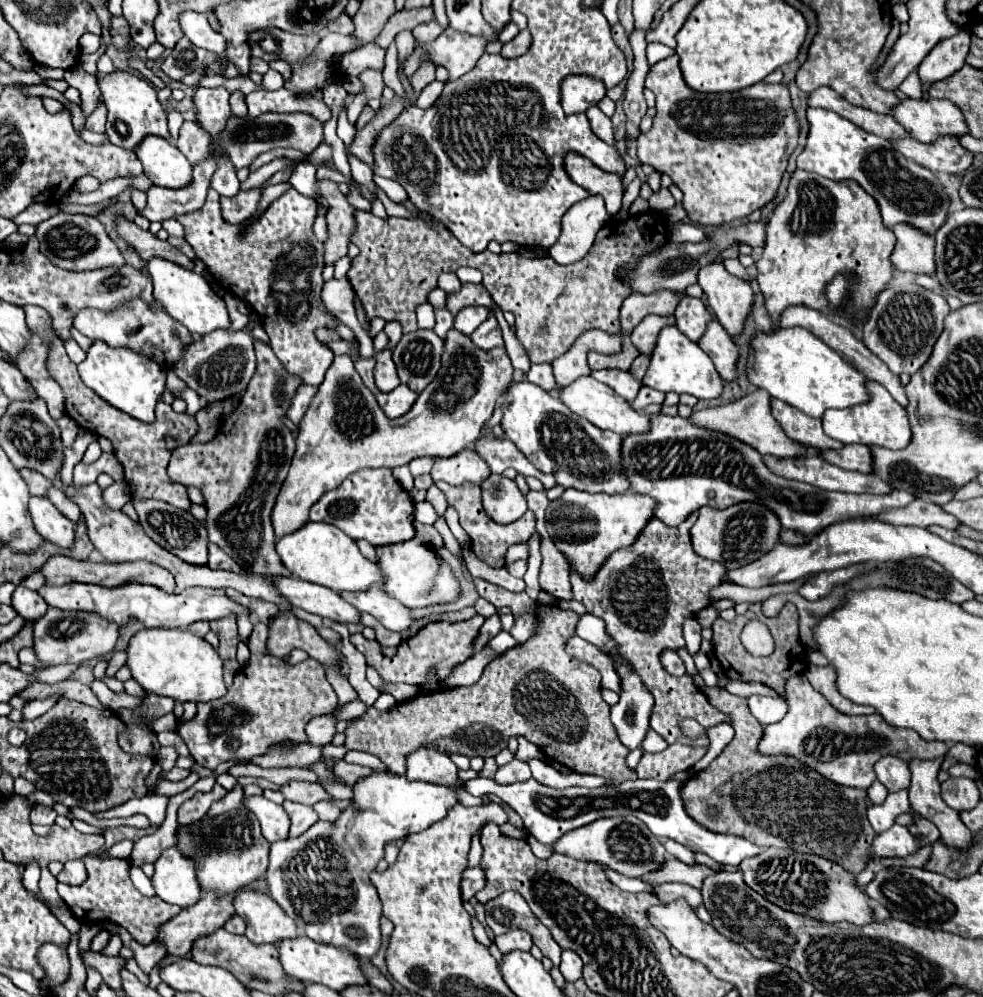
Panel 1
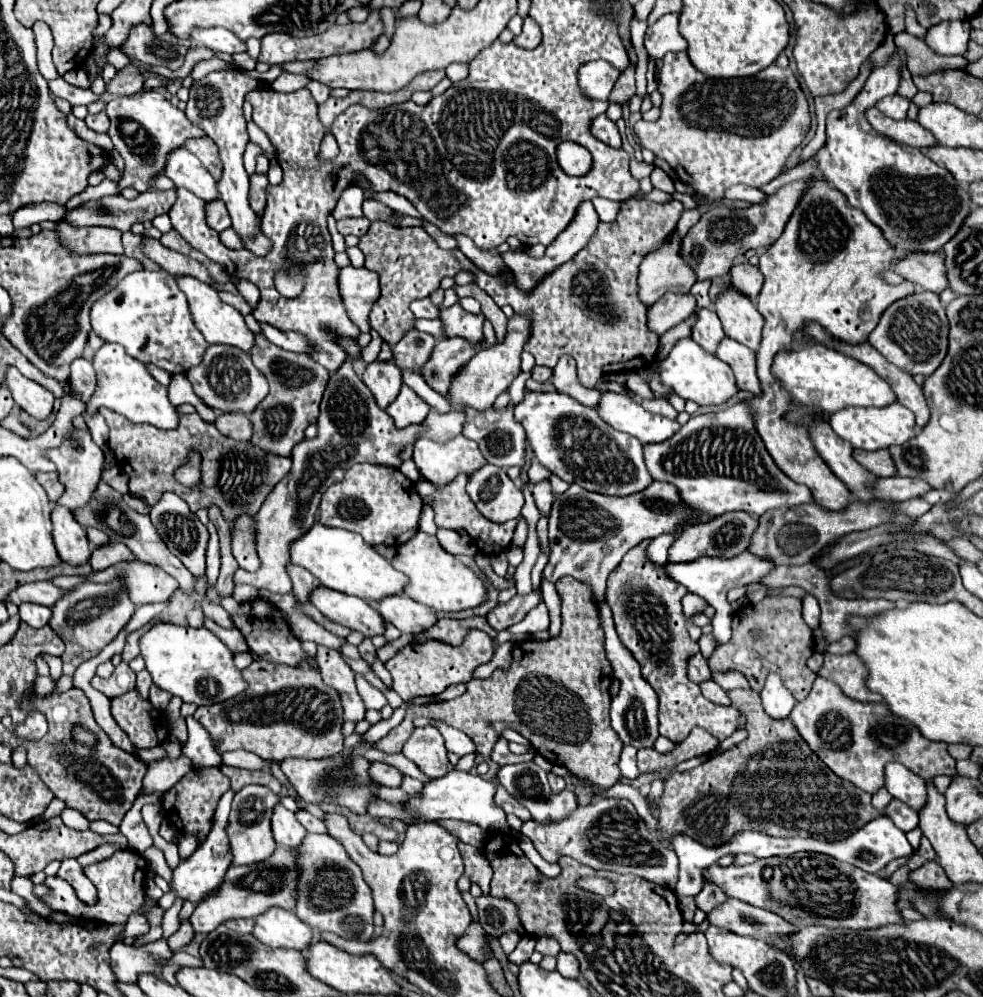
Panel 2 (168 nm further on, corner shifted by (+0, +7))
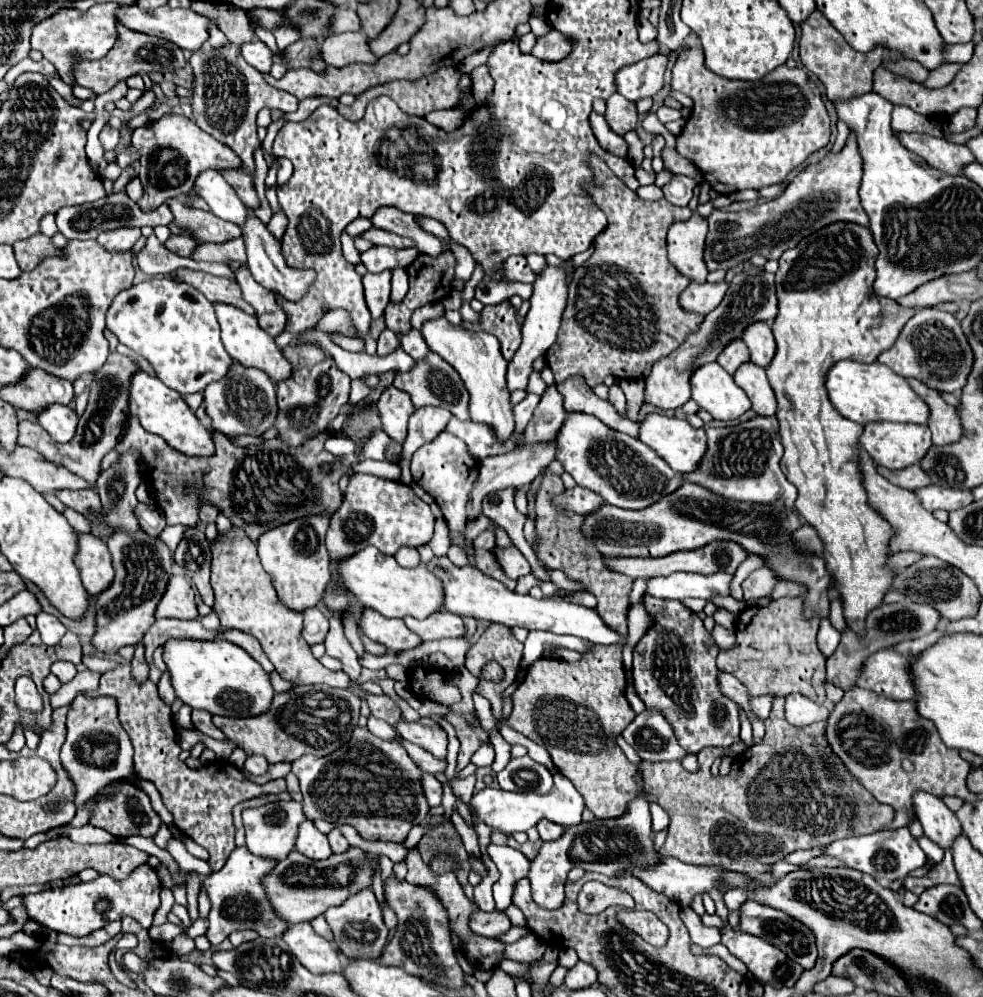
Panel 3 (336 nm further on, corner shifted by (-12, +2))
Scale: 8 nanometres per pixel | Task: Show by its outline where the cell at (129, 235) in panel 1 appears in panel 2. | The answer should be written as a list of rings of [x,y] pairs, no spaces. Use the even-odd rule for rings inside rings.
[[[142,235],[140,247],[142,247],[142,253],[144,253],[148,259],[152,259],[154,263],[158,263],[158,265],[160,265],[164,271],[168,271],[170,275],[192,275],[192,277],[198,277],[200,281],[210,283],[210,285],[216,287],[216,289],[226,289],[226,291],[230,291],[230,293],[238,293],[238,289],[236,289],[236,285],[232,285],[232,281],[228,281],[226,285],[216,285],[216,283],[212,283],[210,277],[208,277],[208,271],[206,271],[206,267],[204,267],[202,263],[194,261],[192,257],[184,257],[182,253],[178,253],[178,251],[174,251],[174,249],[168,249],[168,247],[160,245],[158,239],[150,239],[150,237]]]

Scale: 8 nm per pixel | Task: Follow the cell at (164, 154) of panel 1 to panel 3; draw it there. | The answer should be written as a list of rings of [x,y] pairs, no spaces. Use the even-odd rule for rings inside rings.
[[[208,170],[206,174],[200,174],[198,182],[194,184],[194,192],[208,202],[210,212],[214,216],[234,222],[238,226],[246,222],[248,212],[244,202],[236,196],[234,188],[216,170]]]

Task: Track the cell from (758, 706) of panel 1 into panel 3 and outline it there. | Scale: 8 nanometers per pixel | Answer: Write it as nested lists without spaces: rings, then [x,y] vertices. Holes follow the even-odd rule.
[[[802,694],[786,696],[786,720],[794,726],[810,726],[814,722],[826,720],[828,708],[812,702]]]

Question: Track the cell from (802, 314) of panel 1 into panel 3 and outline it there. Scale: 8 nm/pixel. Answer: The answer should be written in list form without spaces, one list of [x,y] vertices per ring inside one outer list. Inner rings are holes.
[[[908,380],[908,382],[914,388],[914,392],[920,394],[922,400],[930,406],[932,414],[930,414],[928,428],[932,430],[934,446],[946,446],[946,444],[958,442],[964,436],[964,428],[962,428],[956,408],[946,404],[944,398],[940,396],[940,392],[924,386],[922,382],[918,382],[918,380]]]

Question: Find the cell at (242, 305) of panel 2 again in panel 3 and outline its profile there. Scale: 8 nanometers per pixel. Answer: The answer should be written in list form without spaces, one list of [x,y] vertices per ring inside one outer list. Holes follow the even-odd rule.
[[[242,268],[236,274],[236,282],[240,284],[246,302],[254,304],[256,310],[256,318],[260,322],[260,326],[270,334],[270,336],[278,336],[280,332],[284,332],[286,328],[286,312],[282,310],[282,306],[276,302],[276,296],[262,288],[250,274],[248,268]]]

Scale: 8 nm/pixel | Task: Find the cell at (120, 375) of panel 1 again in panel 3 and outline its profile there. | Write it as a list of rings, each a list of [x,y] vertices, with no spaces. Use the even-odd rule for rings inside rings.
[[[136,372],[130,386],[130,414],[140,418],[142,428],[146,428],[152,434],[158,434],[166,440],[166,444],[186,456],[212,456],[214,454],[214,442],[212,434],[200,424],[200,420],[194,416],[194,412],[188,408],[188,404],[182,400],[182,396],[168,386],[164,386],[156,376],[150,376],[146,372]]]

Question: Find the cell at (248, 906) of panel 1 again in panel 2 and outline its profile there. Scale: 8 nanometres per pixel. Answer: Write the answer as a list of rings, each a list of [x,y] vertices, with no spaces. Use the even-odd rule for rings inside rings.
[[[270,907],[266,913],[254,919],[252,935],[268,947],[288,947],[302,951],[310,945],[314,933],[296,917],[294,911]]]

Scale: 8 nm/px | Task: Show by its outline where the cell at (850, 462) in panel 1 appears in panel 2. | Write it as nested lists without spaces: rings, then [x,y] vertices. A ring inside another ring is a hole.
[[[856,449],[854,459],[878,477],[888,477],[888,475],[896,473],[892,457],[886,449],[878,449],[878,451],[860,451],[860,449]]]

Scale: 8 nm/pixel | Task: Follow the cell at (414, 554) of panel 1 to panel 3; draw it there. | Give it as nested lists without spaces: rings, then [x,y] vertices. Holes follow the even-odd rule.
[[[446,556],[444,558],[432,558],[430,560],[430,570],[444,582],[446,590],[446,610],[458,616],[472,616],[476,620],[488,620],[488,622],[500,622],[506,626],[520,626],[526,630],[546,630],[554,634],[568,634],[568,636],[578,636],[584,640],[590,640],[592,644],[626,644],[626,636],[620,636],[614,632],[602,618],[598,616],[596,610],[572,604],[566,600],[534,600],[532,596],[522,596],[512,590],[508,590],[502,582],[484,576],[478,568],[472,566],[454,566]]]

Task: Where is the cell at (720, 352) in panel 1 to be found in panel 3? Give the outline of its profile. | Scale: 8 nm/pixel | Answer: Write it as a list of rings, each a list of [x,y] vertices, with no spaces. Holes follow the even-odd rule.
[[[746,362],[746,366],[738,368],[738,372],[734,374],[734,380],[746,392],[746,396],[752,402],[752,410],[758,416],[776,414],[776,398],[768,384],[764,368],[758,368],[758,366],[752,366],[752,362]]]

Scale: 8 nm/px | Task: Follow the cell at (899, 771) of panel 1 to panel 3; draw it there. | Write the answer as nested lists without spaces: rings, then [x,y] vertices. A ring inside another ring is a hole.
[[[924,792],[914,794],[914,808],[926,838],[930,838],[942,850],[950,850],[954,840],[962,834],[962,826],[956,814],[950,812],[940,798]]]

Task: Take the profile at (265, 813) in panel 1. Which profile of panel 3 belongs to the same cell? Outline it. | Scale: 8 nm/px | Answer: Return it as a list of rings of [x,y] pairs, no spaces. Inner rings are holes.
[[[304,822],[300,826],[296,850],[302,852],[304,856],[312,858],[312,860],[326,860],[334,854],[328,838],[320,830],[316,830],[316,826],[312,822]]]

